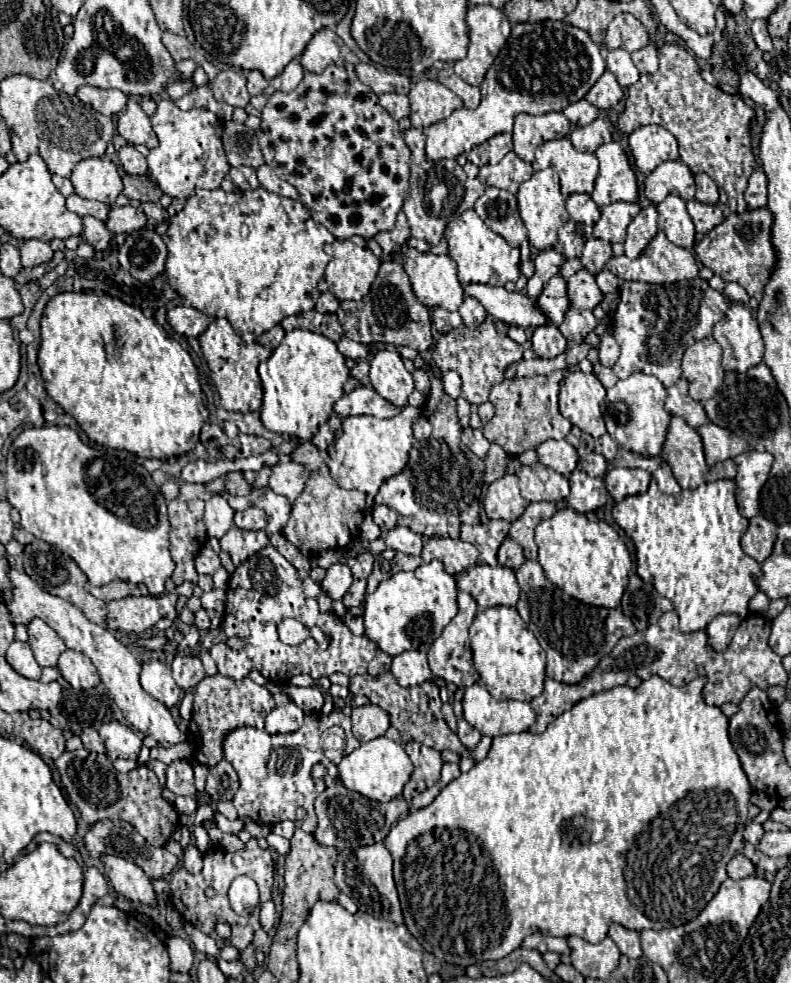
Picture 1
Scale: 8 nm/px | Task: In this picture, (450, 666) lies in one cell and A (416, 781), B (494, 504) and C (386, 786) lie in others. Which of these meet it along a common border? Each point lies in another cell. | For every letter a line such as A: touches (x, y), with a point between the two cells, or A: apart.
A: apart
B: apart
C: apart

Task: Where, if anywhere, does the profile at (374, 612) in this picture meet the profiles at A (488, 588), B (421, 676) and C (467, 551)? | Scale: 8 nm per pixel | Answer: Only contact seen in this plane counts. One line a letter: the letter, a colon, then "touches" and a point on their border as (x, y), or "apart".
A: touches (456, 583)
B: touches (408, 650)
C: touches (442, 565)

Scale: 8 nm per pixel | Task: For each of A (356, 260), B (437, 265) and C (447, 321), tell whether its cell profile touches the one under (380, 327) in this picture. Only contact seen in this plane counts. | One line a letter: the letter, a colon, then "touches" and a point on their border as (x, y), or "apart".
A: touches (371, 283)
B: touches (411, 286)
C: touches (431, 321)

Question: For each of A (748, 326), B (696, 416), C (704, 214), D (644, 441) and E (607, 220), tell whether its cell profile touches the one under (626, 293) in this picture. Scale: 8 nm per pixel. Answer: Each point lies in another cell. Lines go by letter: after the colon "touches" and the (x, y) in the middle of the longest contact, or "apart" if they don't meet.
A: touches (719, 319)
B: touches (674, 383)
C: apart
D: touches (647, 374)
E: apart

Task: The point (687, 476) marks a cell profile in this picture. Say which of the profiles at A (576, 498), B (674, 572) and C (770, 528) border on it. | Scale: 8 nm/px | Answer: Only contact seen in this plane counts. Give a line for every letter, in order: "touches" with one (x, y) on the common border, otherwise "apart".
A: apart
B: touches (676, 478)
C: apart

